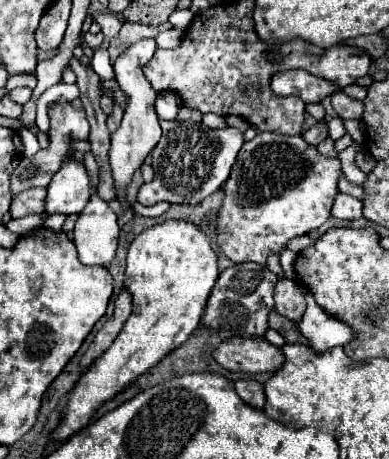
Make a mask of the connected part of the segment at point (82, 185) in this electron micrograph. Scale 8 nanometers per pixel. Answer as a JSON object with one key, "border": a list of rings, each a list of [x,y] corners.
{"border":[[[66,155],[66,163],[54,173],[50,185],[48,185],[48,197],[46,197],[46,213],[80,213],[88,199],[92,197],[90,177],[82,161],[76,161],[74,155]]]}

